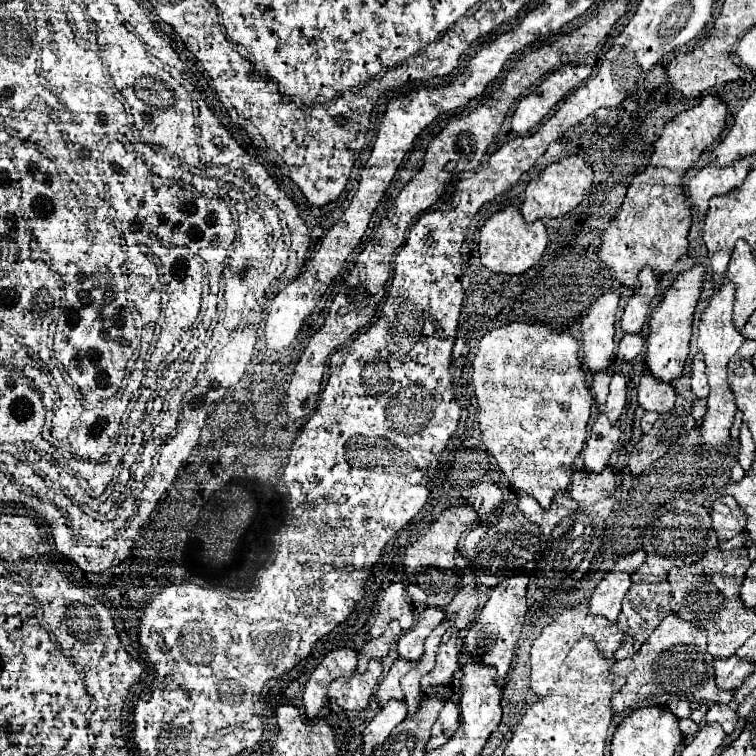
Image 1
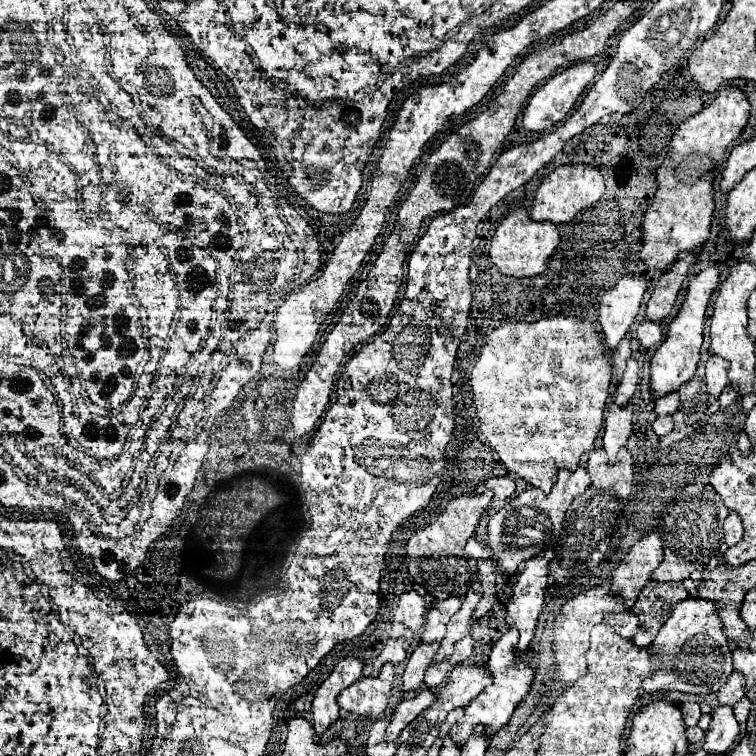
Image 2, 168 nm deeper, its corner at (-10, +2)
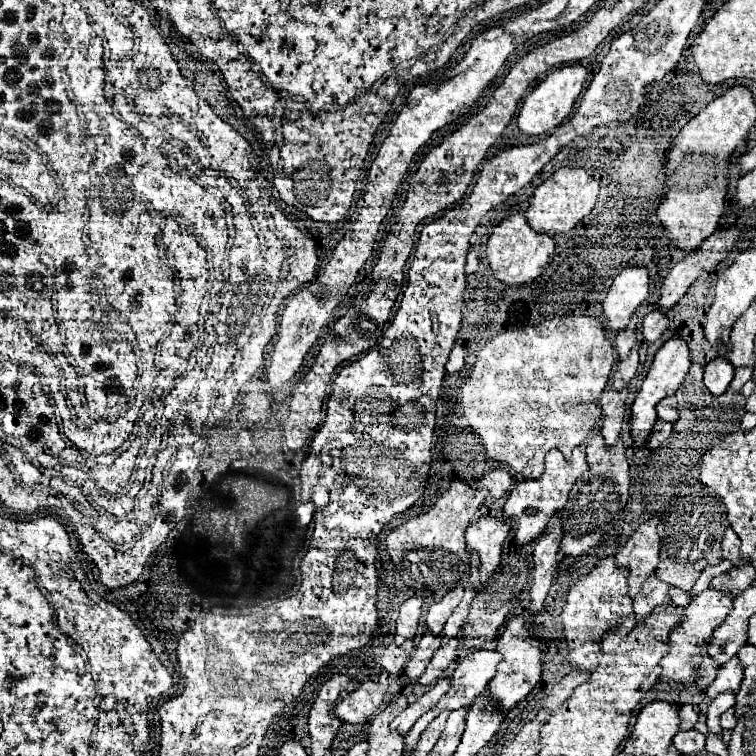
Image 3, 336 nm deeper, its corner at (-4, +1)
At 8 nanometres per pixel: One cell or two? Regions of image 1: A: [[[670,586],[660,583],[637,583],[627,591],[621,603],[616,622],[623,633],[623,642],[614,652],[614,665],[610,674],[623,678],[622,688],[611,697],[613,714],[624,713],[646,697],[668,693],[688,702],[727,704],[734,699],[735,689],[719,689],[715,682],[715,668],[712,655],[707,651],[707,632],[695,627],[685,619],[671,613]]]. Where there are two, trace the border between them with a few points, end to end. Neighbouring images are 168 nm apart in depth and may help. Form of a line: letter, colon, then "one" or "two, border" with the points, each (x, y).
A: two, border (670, 611), (651, 631), (647, 639), (634, 654), (615, 661)

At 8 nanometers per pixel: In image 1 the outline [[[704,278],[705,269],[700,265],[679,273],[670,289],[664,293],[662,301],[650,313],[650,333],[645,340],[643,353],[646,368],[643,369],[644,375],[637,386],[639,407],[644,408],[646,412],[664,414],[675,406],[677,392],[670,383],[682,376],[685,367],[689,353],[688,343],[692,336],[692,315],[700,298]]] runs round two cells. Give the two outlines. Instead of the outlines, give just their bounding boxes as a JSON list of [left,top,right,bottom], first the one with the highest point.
[[643,265,705,383],[637,367,677,414]]

